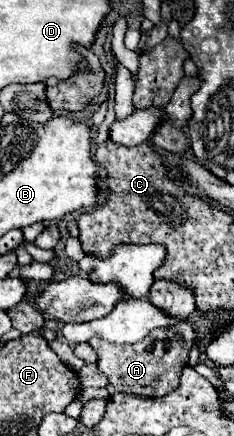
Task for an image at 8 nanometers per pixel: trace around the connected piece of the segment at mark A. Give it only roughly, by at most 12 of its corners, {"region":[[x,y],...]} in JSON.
{"region":[[186,322],[136,344],[92,338],[118,392],[178,388],[194,330]]}

